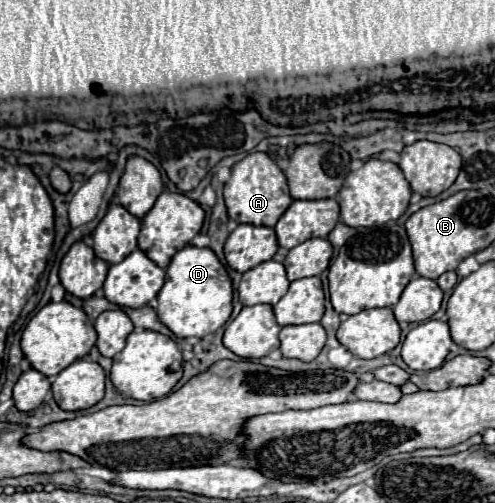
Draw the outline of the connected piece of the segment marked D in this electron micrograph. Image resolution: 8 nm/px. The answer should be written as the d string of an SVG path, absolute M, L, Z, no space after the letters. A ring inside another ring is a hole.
M188 244L172 256L166 268L166 282L156 296L156 302L158 318L178 338L204 338L224 326L232 314L232 280L210 248Z

